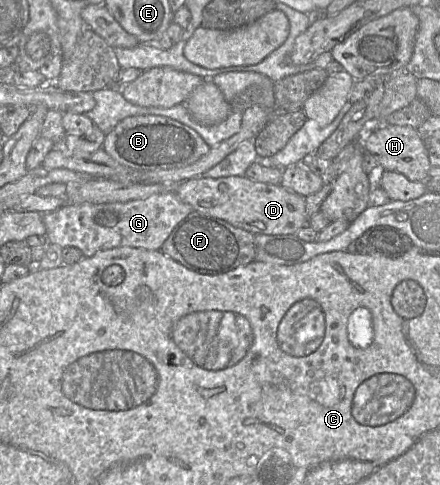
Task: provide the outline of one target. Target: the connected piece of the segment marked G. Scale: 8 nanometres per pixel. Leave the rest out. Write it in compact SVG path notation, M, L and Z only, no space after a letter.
M175 191L153 194L145 199L109 203L64 203L42 216L49 243L61 248L78 248L85 257L98 251L121 246L159 250L174 228L193 208L184 203Z

